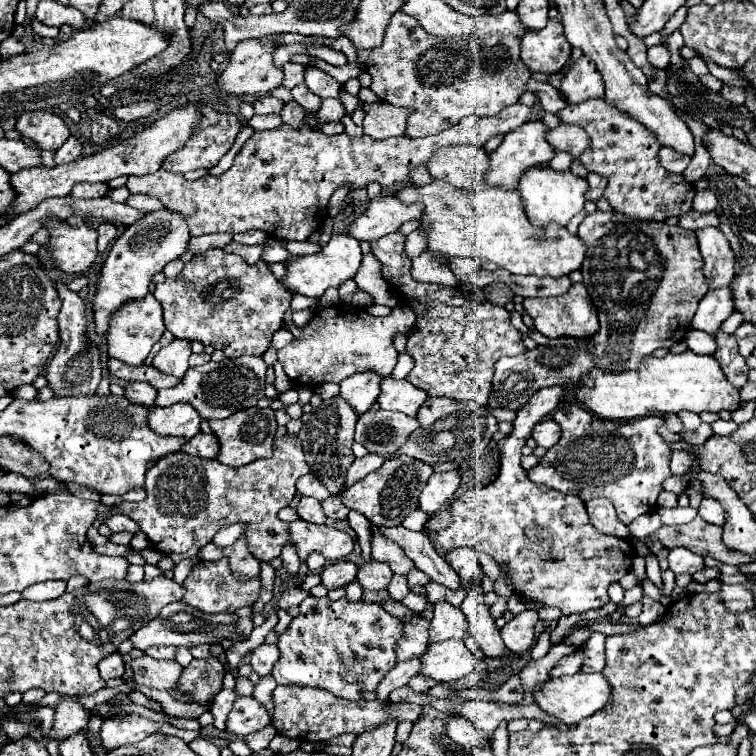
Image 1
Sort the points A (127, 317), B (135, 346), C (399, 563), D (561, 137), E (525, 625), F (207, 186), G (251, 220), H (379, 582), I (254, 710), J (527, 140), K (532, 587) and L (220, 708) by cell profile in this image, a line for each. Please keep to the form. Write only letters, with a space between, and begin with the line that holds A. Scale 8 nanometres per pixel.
A B
C
D
E
F G
H
I
J
K
L

